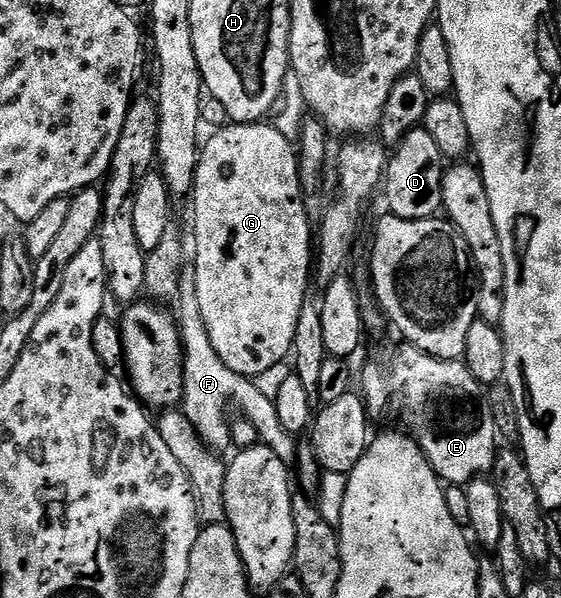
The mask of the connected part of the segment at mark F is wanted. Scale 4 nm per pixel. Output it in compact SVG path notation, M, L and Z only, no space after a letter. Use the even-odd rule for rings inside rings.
M186 263L182 271L182 279L179 280L179 295L176 300L176 315L180 327L180 336L183 343L183 395L180 409L188 417L193 430L195 430L204 443L214 451L220 451L224 441L231 440L231 424L226 419L226 409L230 403L234 403L243 413L243 418L252 423L258 431L261 444L270 447L272 451L285 464L291 464L297 455L298 444L295 434L286 431L278 420L278 413L274 400L283 381L292 375L287 362L274 364L269 370L257 377L251 378L238 375L231 371L221 356L213 347L209 333L206 331L205 320L202 319L202 311L197 295L197 271L195 264ZM257 391L266 399L256 399Z

